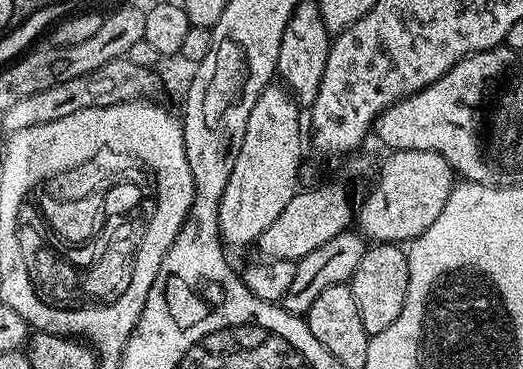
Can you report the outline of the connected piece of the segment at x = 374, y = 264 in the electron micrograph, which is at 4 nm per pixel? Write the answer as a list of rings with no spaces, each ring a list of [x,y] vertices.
[[[372,243],[361,262],[357,262],[357,270],[353,270],[349,287],[357,301],[357,311],[361,313],[361,323],[365,326],[367,335],[372,337],[381,334],[381,330],[389,330],[389,326],[393,326],[393,322],[397,322],[401,315],[401,306],[405,306],[409,290],[406,251],[397,244]]]

